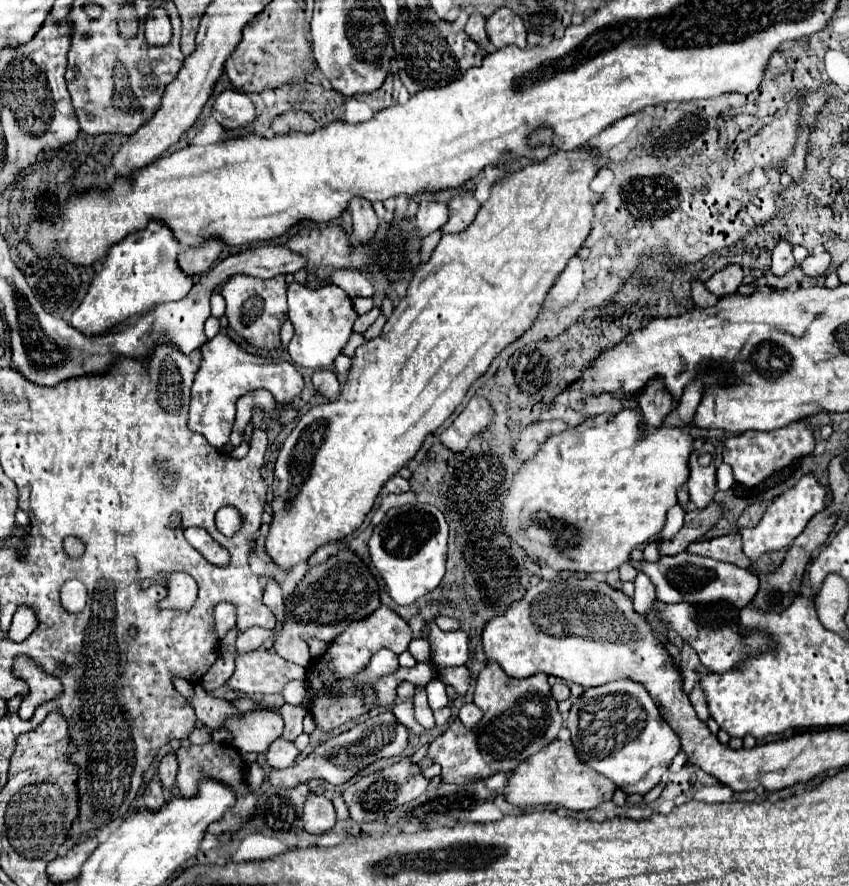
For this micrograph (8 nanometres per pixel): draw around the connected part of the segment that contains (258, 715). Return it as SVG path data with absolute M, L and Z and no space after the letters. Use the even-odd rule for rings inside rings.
M254 710L226 722L226 730L234 736L232 744L240 752L266 752L280 738L280 728L282 718L278 710Z

